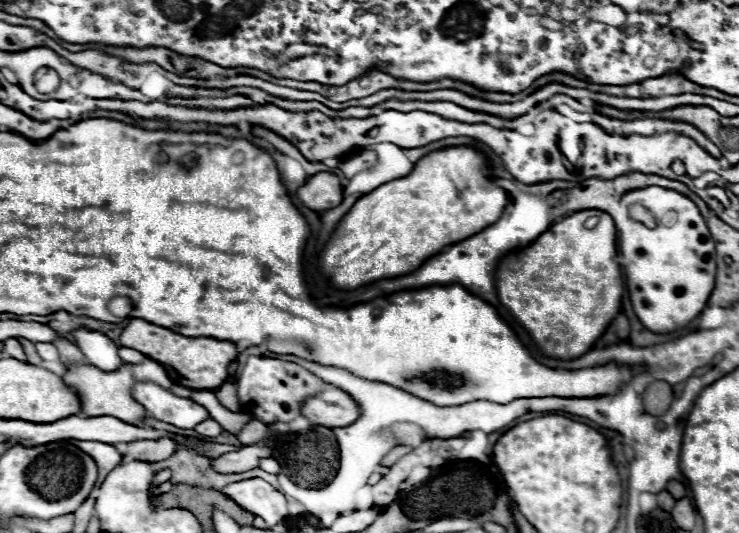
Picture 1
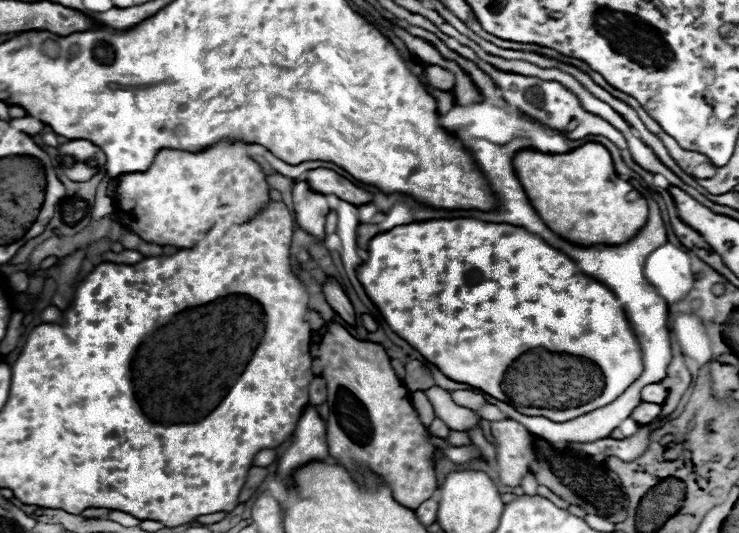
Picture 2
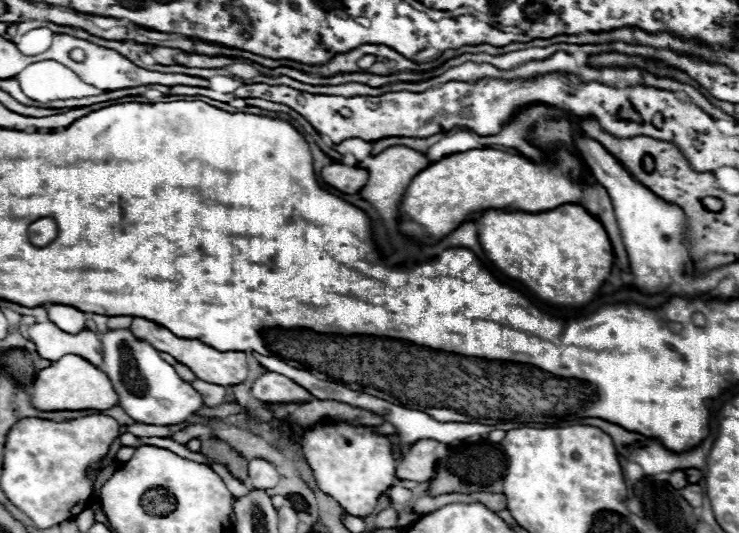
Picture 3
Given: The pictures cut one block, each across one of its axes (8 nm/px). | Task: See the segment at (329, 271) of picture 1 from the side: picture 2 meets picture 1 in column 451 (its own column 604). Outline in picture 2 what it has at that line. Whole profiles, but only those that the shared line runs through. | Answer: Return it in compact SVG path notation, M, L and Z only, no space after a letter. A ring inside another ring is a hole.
M588 142L566 154L522 150L522 154L514 156L514 170L518 170L518 180L546 226L576 246L624 244L632 240L648 220L646 200L626 200L634 186L626 180L618 180L610 152L602 144Z

